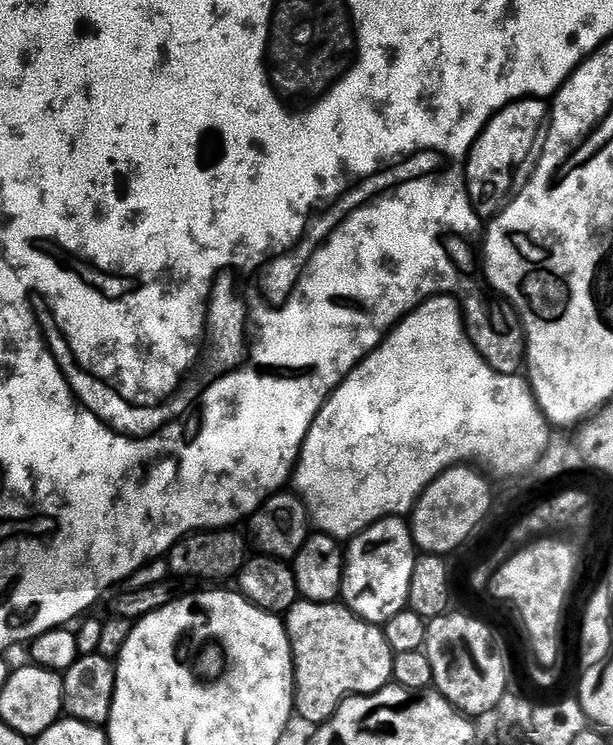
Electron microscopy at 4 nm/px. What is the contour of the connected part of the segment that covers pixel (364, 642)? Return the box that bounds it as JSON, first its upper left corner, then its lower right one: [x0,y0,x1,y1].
[286,598,393,726]

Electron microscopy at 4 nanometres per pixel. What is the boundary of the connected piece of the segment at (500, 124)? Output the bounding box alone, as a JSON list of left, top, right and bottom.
[466,98,549,204]

